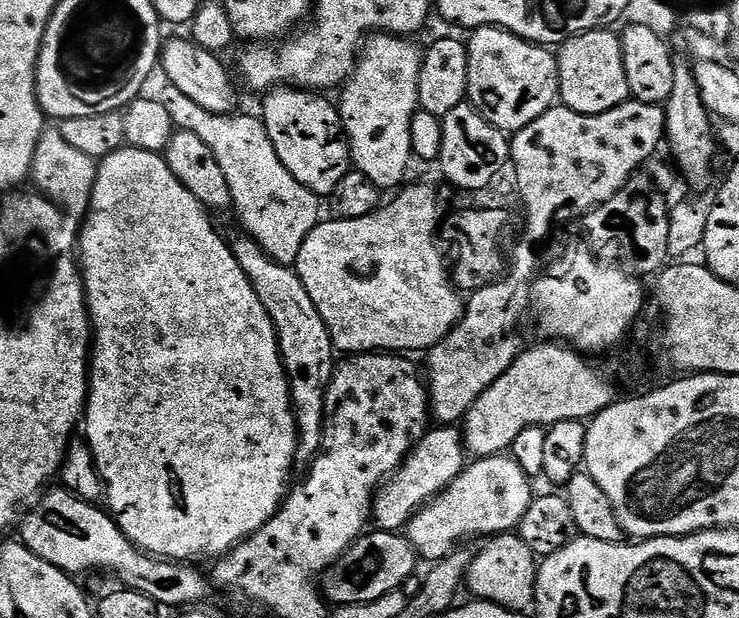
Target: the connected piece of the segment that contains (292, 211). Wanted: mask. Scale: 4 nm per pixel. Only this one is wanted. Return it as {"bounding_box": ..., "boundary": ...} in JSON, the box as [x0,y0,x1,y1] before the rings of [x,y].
{"bounding_box":[156,83,321,267],"boundary":[[[167,83],[163,87],[157,92],[156,99],[169,111],[173,125],[179,131],[198,134],[217,159],[229,183],[233,209],[238,210],[243,231],[278,263],[289,267],[295,265],[302,242],[321,221],[321,201],[283,166],[263,121],[242,112],[210,114],[173,84]]]}

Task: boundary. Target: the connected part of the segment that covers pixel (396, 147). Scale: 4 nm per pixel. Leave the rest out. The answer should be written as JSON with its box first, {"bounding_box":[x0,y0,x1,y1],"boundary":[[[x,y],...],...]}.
{"bounding_box":[339,32,422,190],"boundary":[[[387,32],[369,35],[356,58],[356,67],[339,93],[340,125],[348,138],[351,167],[366,174],[381,190],[399,189],[405,183],[408,163],[414,160],[410,122],[420,106],[418,74],[422,52],[412,42]]]}

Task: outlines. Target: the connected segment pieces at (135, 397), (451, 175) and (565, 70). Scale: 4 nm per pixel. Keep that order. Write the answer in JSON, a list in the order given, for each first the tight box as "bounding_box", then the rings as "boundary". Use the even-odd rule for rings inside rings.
[{"bounding_box":[78,146,296,562],"boundary":[[[125,146],[99,161],[96,169],[96,181],[92,187],[90,207],[83,217],[82,227],[78,232],[78,263],[82,273],[82,296],[86,301],[86,307],[92,322],[90,383],[88,385],[88,403],[84,405],[84,415],[82,417],[82,432],[84,428],[85,434],[88,435],[86,437],[86,443],[92,450],[92,459],[102,481],[106,500],[108,496],[108,504],[106,503],[107,511],[122,530],[122,534],[126,534],[126,538],[130,538],[130,542],[134,542],[134,546],[138,546],[150,556],[160,557],[161,560],[178,560],[181,562],[209,560],[209,562],[212,562],[221,556],[225,556],[226,553],[232,551],[234,546],[238,546],[243,540],[253,536],[258,529],[266,526],[266,522],[270,522],[270,518],[276,516],[281,504],[284,503],[284,497],[290,491],[288,479],[291,478],[292,468],[294,469],[294,465],[296,464],[296,415],[292,412],[292,399],[290,398],[290,390],[288,389],[288,375],[284,372],[284,367],[280,361],[280,351],[278,350],[278,338],[274,330],[274,322],[270,320],[270,315],[267,314],[265,307],[259,302],[254,286],[251,284],[251,278],[243,272],[242,266],[236,261],[227,239],[223,235],[219,236],[216,233],[216,228],[212,225],[212,220],[208,216],[211,216],[209,209],[205,208],[202,202],[198,202],[198,198],[194,198],[194,194],[190,194],[190,190],[186,190],[186,186],[182,186],[182,182],[178,182],[178,178],[174,178],[170,166],[164,160],[161,153],[147,152],[146,150],[138,150],[137,148]]]},{"bounding_box":[438,104,510,192],"boundary":[[[471,104],[454,106],[450,114],[442,117],[442,150],[438,167],[440,172],[456,188],[464,192],[480,192],[503,168],[510,164],[510,140]]]},{"bounding_box":[558,30,629,114],"boundary":[[[612,30],[580,32],[559,45],[558,66],[559,103],[578,114],[602,114],[614,110],[629,99],[626,66],[622,62],[620,36]]]}]

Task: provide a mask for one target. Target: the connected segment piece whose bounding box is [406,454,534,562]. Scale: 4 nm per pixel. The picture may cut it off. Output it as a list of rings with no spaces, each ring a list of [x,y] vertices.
[[[511,455],[481,456],[462,469],[444,492],[439,492],[408,520],[406,535],[421,561],[445,560],[471,536],[502,536],[519,529],[522,514],[530,508],[533,481]]]

